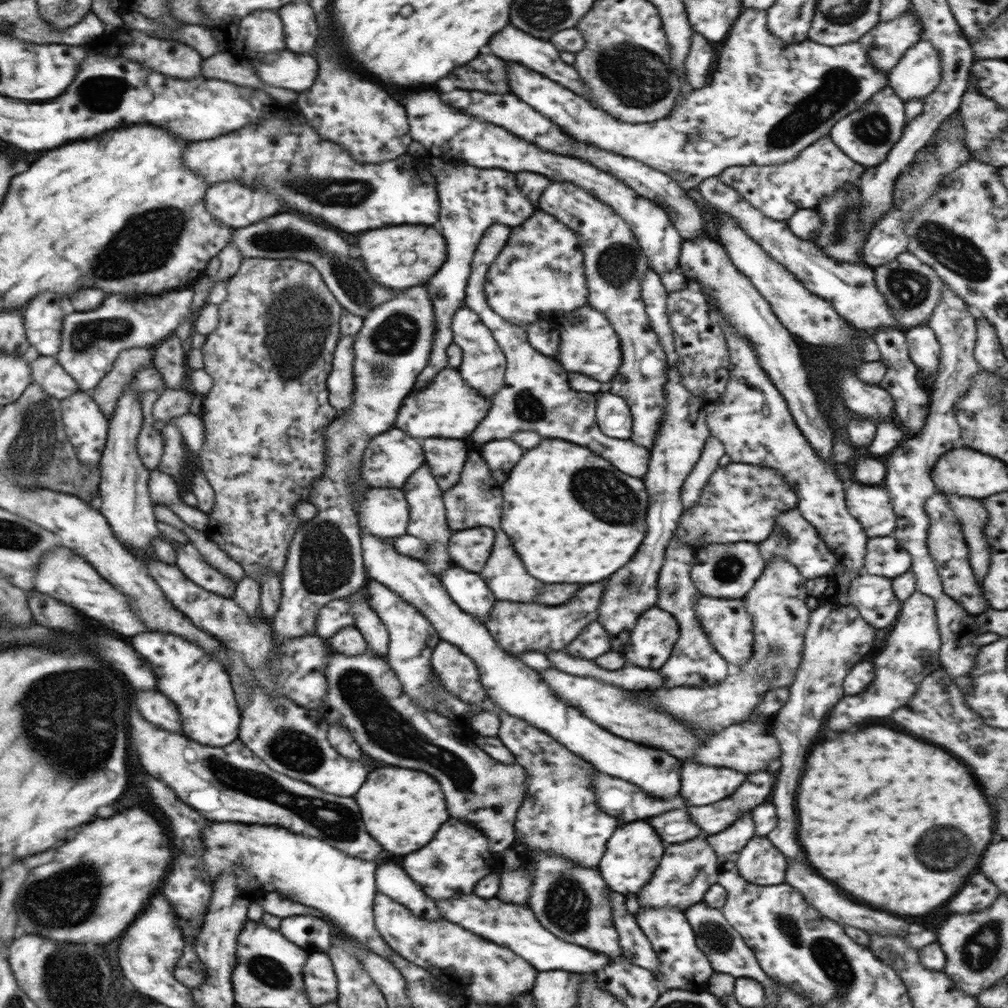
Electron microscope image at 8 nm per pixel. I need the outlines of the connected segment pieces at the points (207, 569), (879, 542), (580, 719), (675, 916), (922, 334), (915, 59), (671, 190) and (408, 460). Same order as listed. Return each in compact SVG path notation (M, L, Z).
M174 543L177 552L175 565L185 573L196 585L209 591L219 593L223 597L233 598L236 583L219 569L205 561L200 551L192 543Z
M869 537L864 555L864 571L870 575L896 578L911 568L908 551L890 537Z
M368 531L361 532L361 547L367 576L396 592L406 603L414 605L433 624L442 640L468 655L478 667L480 683L484 685L488 697L492 697L494 703L500 705L509 716L529 722L531 726L559 740L560 745L568 748L569 752L592 763L599 772L634 784L648 795L672 798L680 790L682 762L678 758L614 735L589 720L580 709L564 703L537 670L526 666L518 657L504 652L484 623L462 611L450 598L441 580L430 573L420 559L400 554L392 545L392 540L375 537Z
M640 907L636 913L636 922L642 932L652 943L652 948L659 954L658 972L654 976L661 984L662 991L666 989L692 990L704 984L714 974L708 955L696 945L694 929L686 918L685 911L678 907Z
M927 324L905 330L909 357L918 367L918 380L929 390L940 373L940 343Z
M923 38L910 47L900 58L899 63L892 68L887 76L887 86L892 87L896 95L906 102L908 99L923 99L928 96L937 84L940 84L942 76L942 68L940 68L940 53L934 47L934 44L924 40Z
M572 140L572 156L596 165L600 170L616 175L624 184L634 189L638 195L646 197L660 205L662 209L668 212L670 221L678 229L679 236L683 241L695 240L696 238L706 236L704 229L704 218L700 207L688 196L688 191L680 188L680 185L672 180L668 175L646 166L643 162L602 150L592 144L586 144L580 140Z
M390 428L382 434L374 435L362 455L362 477L371 487L402 488L408 477L426 464L420 440L408 436L400 428Z

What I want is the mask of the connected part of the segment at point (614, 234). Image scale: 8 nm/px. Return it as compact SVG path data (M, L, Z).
M551 181L544 189L540 209L556 217L566 227L576 231L582 253L588 287L588 306L602 312L612 323L620 337L622 364L614 377L610 392L622 397L633 415L631 440L652 450L660 420L664 420L663 386L668 383L670 371L666 354L660 345L658 335L652 331L642 301L642 283L653 269L642 253L638 240L631 231L631 225L608 204L598 200L592 192L573 182Z

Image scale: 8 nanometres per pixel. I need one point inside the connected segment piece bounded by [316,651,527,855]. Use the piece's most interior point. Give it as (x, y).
(364, 696)

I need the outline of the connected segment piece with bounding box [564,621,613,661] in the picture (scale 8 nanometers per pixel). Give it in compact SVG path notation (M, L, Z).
M596 621L584 627L584 630L580 631L580 634L564 649L570 656L592 661L613 650L612 640L608 638L606 628Z

